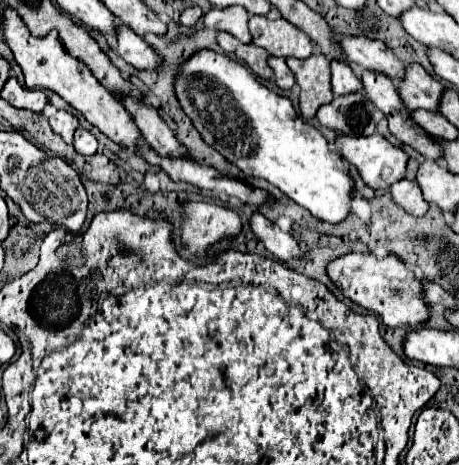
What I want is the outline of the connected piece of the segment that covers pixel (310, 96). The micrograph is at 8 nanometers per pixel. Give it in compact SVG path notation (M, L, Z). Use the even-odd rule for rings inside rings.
M313 54L313 58L297 60L287 58L287 66L297 78L297 84L301 86L301 114L303 118L313 118L319 110L319 106L329 104L333 100L331 90L331 68L329 60L323 54Z

